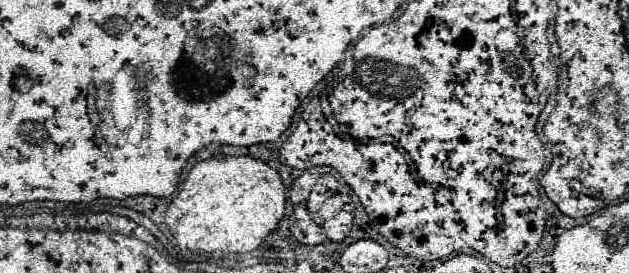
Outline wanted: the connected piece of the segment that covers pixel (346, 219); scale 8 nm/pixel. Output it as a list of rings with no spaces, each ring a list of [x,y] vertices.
[[[337,211],[331,219],[327,219],[321,225],[323,233],[327,235],[327,239],[329,241],[335,241],[335,243],[343,241],[349,235],[351,227],[353,227],[353,215],[347,213],[347,211]]]

